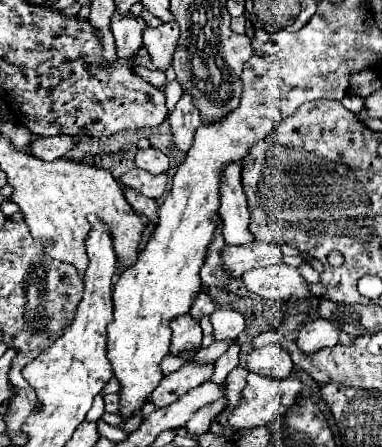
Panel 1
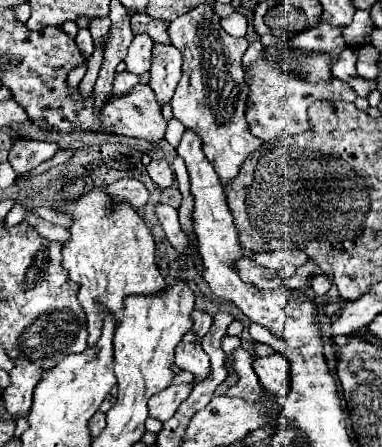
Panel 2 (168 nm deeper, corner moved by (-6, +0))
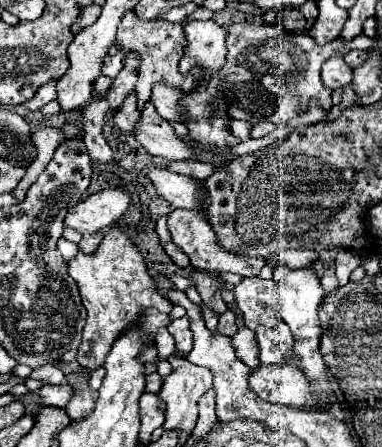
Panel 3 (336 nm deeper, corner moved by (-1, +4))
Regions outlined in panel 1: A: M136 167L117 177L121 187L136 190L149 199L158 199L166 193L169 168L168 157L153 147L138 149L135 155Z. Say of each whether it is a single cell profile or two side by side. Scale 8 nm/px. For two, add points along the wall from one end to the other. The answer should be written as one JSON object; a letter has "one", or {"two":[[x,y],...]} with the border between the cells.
{"A":{"two":[[136,167],[145,169],[153,175],[165,173]]}}

